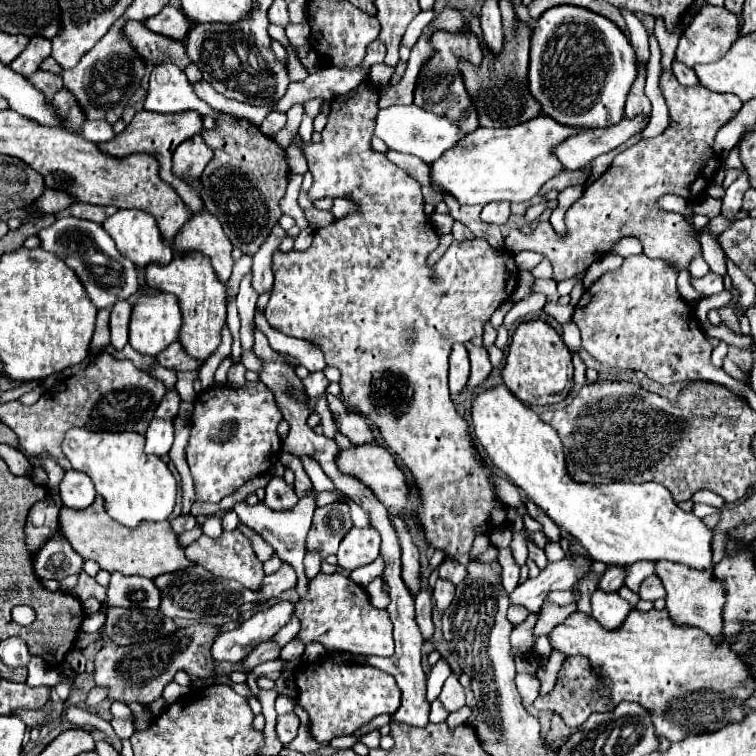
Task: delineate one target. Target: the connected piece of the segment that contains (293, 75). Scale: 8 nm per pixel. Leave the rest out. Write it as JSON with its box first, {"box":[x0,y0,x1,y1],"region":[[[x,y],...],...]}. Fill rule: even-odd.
{"box":[286,49,308,82],"region":[[[286,49],[287,51],[287,70],[289,74],[290,82],[303,81],[308,72],[299,62],[295,52],[292,49]]]}

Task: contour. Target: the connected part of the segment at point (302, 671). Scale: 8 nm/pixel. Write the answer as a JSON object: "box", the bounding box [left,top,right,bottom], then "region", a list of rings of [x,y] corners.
{"box":[293,657,401,741],"region":[[[333,657],[303,662],[293,675],[297,685],[297,705],[309,715],[309,729],[315,741],[331,741],[337,735],[351,735],[381,713],[393,715],[401,705],[401,691],[393,675],[367,665],[337,663]]]}

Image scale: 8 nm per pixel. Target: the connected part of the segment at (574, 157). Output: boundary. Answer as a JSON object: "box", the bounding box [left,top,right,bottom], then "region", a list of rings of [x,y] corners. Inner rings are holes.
{"box":[553,117,645,171],"region":[[[623,117],[623,121],[617,125],[605,129],[585,129],[561,141],[561,145],[553,149],[553,155],[557,155],[557,159],[567,171],[577,171],[587,167],[595,157],[623,145],[643,127],[645,127],[643,117],[635,117],[635,119]]]}

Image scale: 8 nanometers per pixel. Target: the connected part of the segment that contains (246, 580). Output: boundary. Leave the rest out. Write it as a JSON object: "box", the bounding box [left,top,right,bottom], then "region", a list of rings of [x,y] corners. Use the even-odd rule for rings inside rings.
{"box":[185,531,265,589],"region":[[[223,531],[223,535],[219,539],[211,539],[207,535],[201,535],[195,543],[191,543],[185,549],[185,557],[189,561],[193,561],[195,565],[205,567],[207,571],[211,571],[215,577],[225,577],[225,579],[235,579],[239,581],[245,589],[261,589],[261,581],[265,577],[263,573],[263,563],[257,559],[251,541],[239,531]]]}

